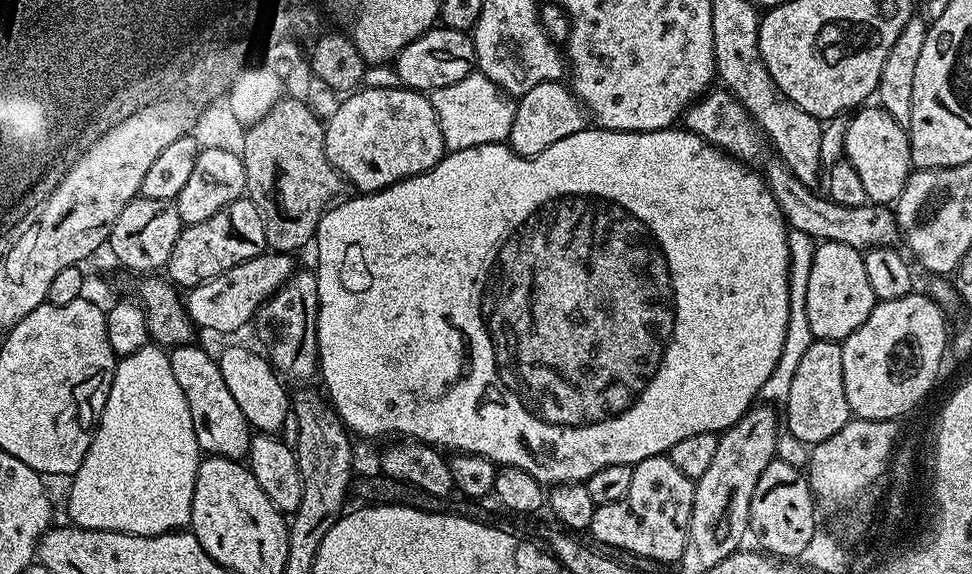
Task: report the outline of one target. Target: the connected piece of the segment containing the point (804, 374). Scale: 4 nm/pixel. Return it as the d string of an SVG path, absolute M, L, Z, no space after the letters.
M813 339L810 350L798 362L798 371L790 381L790 394L782 401L782 420L786 425L787 435L793 436L798 442L809 446L818 442L826 442L830 434L838 434L842 426L850 419L848 403L846 402L846 382L842 382L842 350L834 340Z

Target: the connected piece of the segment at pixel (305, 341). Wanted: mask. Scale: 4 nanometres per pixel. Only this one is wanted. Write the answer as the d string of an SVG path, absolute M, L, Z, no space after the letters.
M297 270L258 313L260 336L268 343L268 349L266 349L268 363L281 377L289 381L292 379L308 382L311 381L308 380L311 376L317 375L320 359L317 340L320 308L315 271Z

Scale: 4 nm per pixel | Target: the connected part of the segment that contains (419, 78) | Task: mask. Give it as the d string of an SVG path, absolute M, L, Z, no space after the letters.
M433 26L414 38L402 49L394 61L396 72L400 75L399 83L403 87L417 92L431 94L437 88L454 86L454 82L462 82L476 68L476 55L469 33L459 32L453 28Z

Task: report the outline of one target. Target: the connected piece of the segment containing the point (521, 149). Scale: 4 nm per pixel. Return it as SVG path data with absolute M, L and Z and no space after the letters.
M553 78L546 82L538 82L531 90L526 90L516 100L516 113L514 114L514 126L510 126L510 134L506 141L509 148L517 156L537 156L554 142L562 142L562 138L570 138L570 134L578 134L586 126L586 109L577 100L567 83Z

